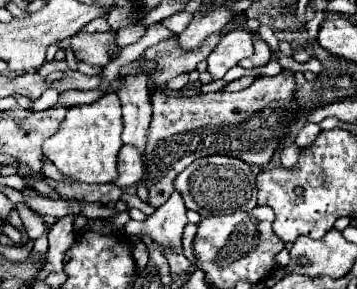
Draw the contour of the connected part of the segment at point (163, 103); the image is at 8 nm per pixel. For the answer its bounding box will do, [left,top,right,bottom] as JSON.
[145,73,301,205]

